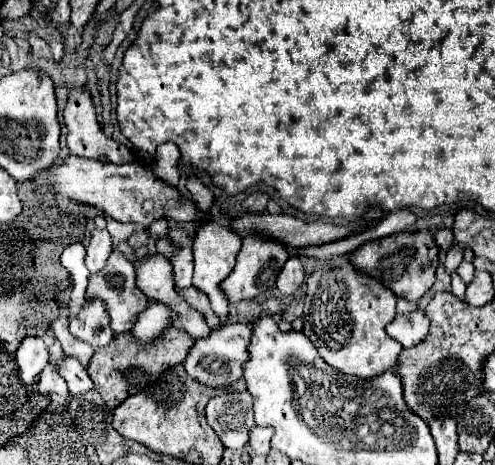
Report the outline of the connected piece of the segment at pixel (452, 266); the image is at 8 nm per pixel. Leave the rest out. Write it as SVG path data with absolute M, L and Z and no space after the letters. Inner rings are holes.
M454 244L454 246L448 250L448 254L446 254L446 262L444 262L446 272L448 272L448 274L454 274L454 272L458 270L458 266L460 266L462 260L464 260L462 248L460 248L458 244Z

